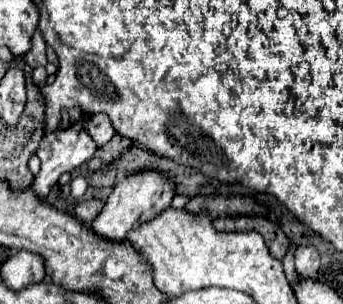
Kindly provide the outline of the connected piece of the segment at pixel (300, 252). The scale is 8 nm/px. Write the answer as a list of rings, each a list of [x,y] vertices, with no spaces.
[[[298,246],[296,250],[296,272],[304,278],[316,278],[320,268],[320,254],[314,246]]]

